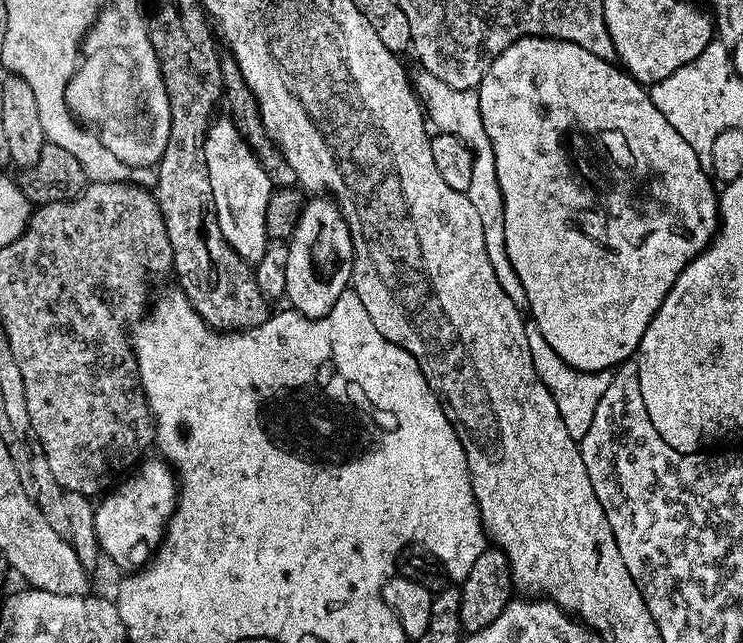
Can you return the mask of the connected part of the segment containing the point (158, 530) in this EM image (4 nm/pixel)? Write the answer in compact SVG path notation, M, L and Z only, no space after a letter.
M160 458L155 459L145 459L96 504L96 533L100 539L100 551L118 567L128 568L124 570L139 570L152 559L164 538L172 511L176 509L178 477L171 464Z

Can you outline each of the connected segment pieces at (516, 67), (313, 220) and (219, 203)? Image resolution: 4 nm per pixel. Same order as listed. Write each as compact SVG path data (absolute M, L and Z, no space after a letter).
M523 36L522 39L514 41L510 46L506 46L506 50L502 50L502 54L498 54L498 58L494 58L494 62L489 66L482 78L478 91L481 106L479 127L482 129L483 135L487 136L493 146L494 170L496 171L498 186L500 187L502 202L504 203L506 250L510 258L515 283L520 283L520 288L524 291L525 298L528 299L528 308L532 311L532 314L530 314L531 319L536 322L538 329L541 330L542 337L551 342L559 342L558 340L561 340L564 343L564 346L557 347L558 357L562 358L571 367L576 368L578 371L588 372L615 369L629 358L637 355L642 334L646 334L646 326L650 326L654 314L662 306L662 302L666 298L666 294L674 286L678 274L682 274L685 266L712 243L720 222L718 192L717 189L712 189L712 184L714 185L713 177L706 171L705 165L701 164L698 154L694 154L694 150L690 150L690 142L686 142L686 138L682 138L682 134L678 134L678 130L674 130L674 126L670 126L670 122L666 122L666 118L662 118L662 110L658 110L658 106L654 106L649 89L645 85L639 84L613 61L598 58L598 54L590 54L590 50L582 50L582 46L578 46L574 42L549 40L547 36Z
M312 198L304 205L302 218L294 230L291 240L287 241L289 258L286 261L286 286L284 295L295 311L301 312L311 320L321 320L334 306L334 302L342 299L349 291L352 283L352 263L354 262L354 242L350 238L350 230L340 213L340 207L330 198Z
M231 118L220 119L213 119L208 125L208 135L204 141L206 166L214 181L216 210L221 225L227 229L224 234L226 242L245 262L255 266L266 254L269 243L266 234L266 206L274 186L252 153L252 147L242 138L236 123Z

